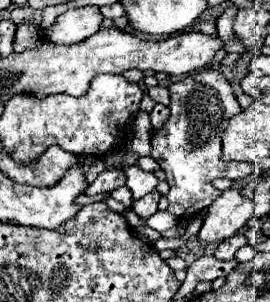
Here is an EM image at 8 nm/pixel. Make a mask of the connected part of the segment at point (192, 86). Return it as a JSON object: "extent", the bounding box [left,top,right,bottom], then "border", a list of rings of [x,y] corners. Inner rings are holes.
{"extent":[152,69,254,219],"border":[[[204,69],[204,71],[190,73],[176,85],[170,85],[170,99],[172,99],[170,101],[172,115],[170,115],[168,123],[160,131],[152,133],[152,157],[158,161],[160,169],[166,173],[166,181],[170,185],[170,193],[166,195],[168,203],[170,203],[168,211],[180,219],[190,219],[196,213],[200,213],[202,209],[206,209],[208,205],[212,205],[212,201],[220,195],[220,191],[214,189],[214,185],[212,185],[214,179],[218,179],[218,177],[228,177],[232,181],[246,179],[254,171],[254,165],[252,163],[228,163],[222,159],[220,135],[224,133],[230,115],[240,113],[242,107],[238,105],[230,83],[226,81],[226,77],[220,71]]]}

